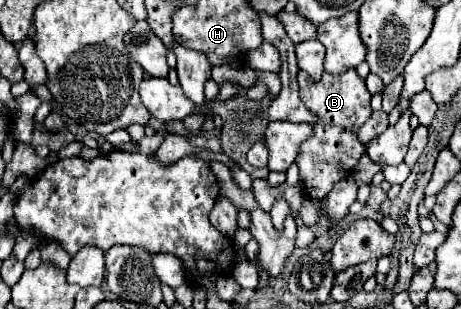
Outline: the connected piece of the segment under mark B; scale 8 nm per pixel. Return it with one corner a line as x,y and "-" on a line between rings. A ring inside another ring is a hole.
349,68
339,76
325,72
319,82
311,80
307,72
299,70
297,82
303,104
319,120
313,124
313,134
301,144
295,164
299,166
299,178
305,194
313,200
323,200
339,180
347,178
353,172
359,158
365,154
365,148
357,138
357,130
371,116
371,94
365,86
365,80
355,72
355,68

